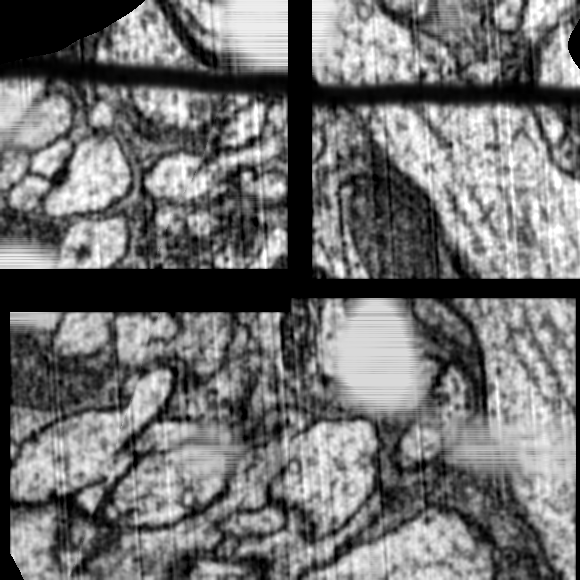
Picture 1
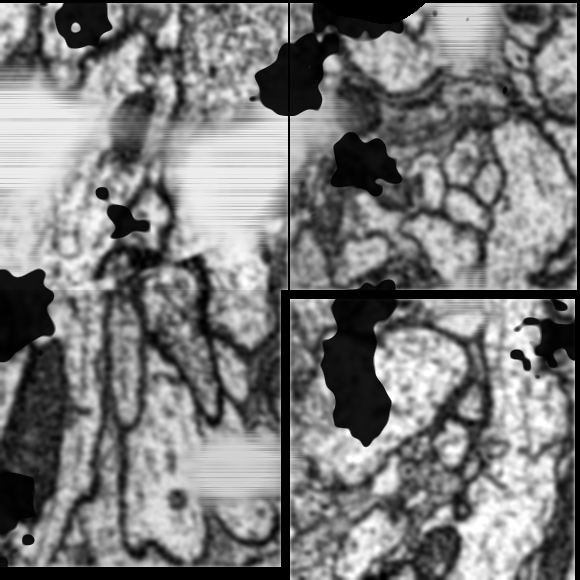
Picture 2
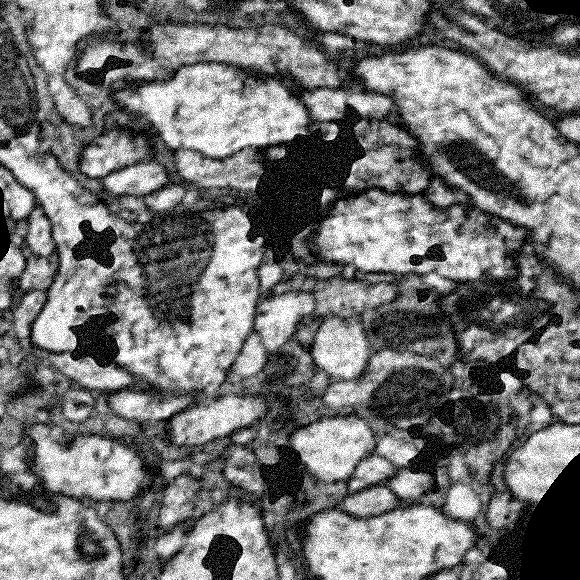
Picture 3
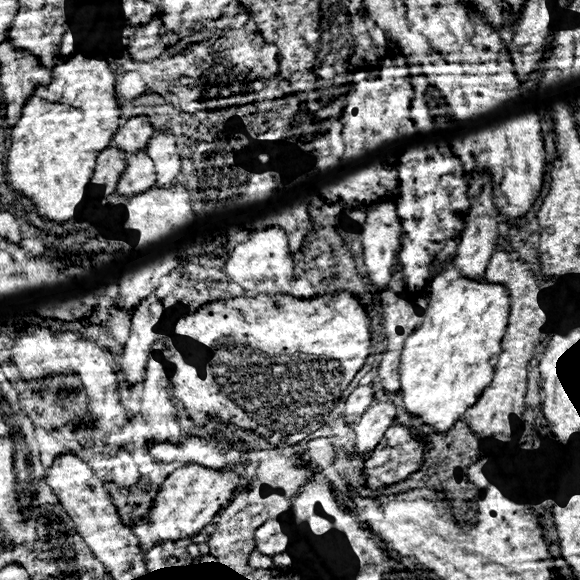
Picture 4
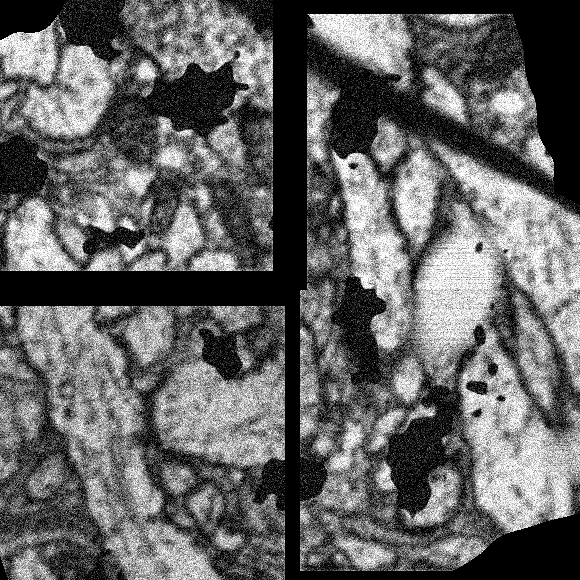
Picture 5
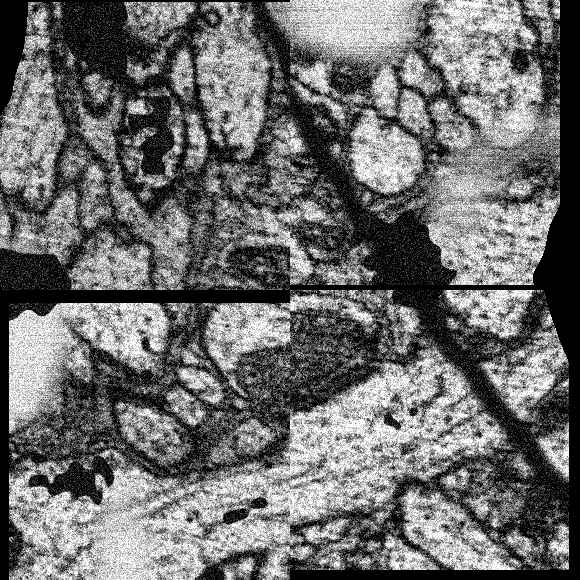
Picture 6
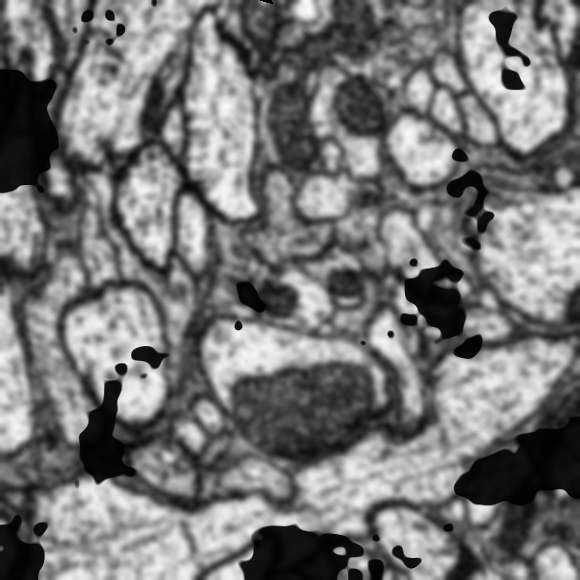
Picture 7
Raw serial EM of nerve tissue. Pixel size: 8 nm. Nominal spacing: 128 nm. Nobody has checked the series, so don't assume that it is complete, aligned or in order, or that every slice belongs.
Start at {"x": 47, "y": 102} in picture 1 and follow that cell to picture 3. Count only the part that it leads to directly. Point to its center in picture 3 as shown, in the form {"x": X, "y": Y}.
{"x": 371, "y": 501}

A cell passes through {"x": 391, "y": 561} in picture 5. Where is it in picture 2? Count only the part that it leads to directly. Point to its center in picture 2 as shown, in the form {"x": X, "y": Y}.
{"x": 371, "y": 539}

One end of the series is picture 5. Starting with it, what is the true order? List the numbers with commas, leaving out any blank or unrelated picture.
5, 2, 3, 4, 7, 6, 1

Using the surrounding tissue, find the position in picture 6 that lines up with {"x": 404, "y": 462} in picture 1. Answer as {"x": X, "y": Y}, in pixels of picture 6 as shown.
{"x": 92, "y": 351}

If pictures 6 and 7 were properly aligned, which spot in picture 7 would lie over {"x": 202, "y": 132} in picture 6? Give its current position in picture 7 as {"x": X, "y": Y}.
{"x": 197, "y": 155}

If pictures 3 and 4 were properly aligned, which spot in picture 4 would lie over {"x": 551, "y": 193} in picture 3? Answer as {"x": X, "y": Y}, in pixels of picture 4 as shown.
{"x": 452, "y": 85}

